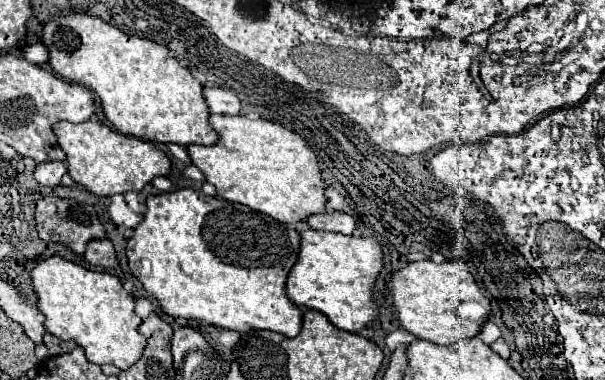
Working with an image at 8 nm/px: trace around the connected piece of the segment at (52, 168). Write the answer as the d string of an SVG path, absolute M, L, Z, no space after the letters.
M47 161L47 163L39 163L35 167L35 179L41 185L59 185L61 177L67 173L67 167L63 161Z

